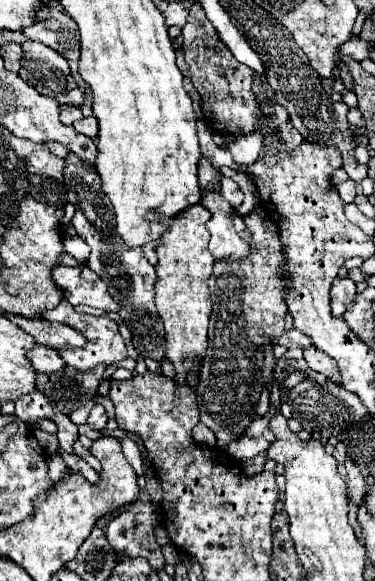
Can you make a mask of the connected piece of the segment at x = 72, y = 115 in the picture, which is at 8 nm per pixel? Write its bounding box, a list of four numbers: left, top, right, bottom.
[60,105,80,125]

